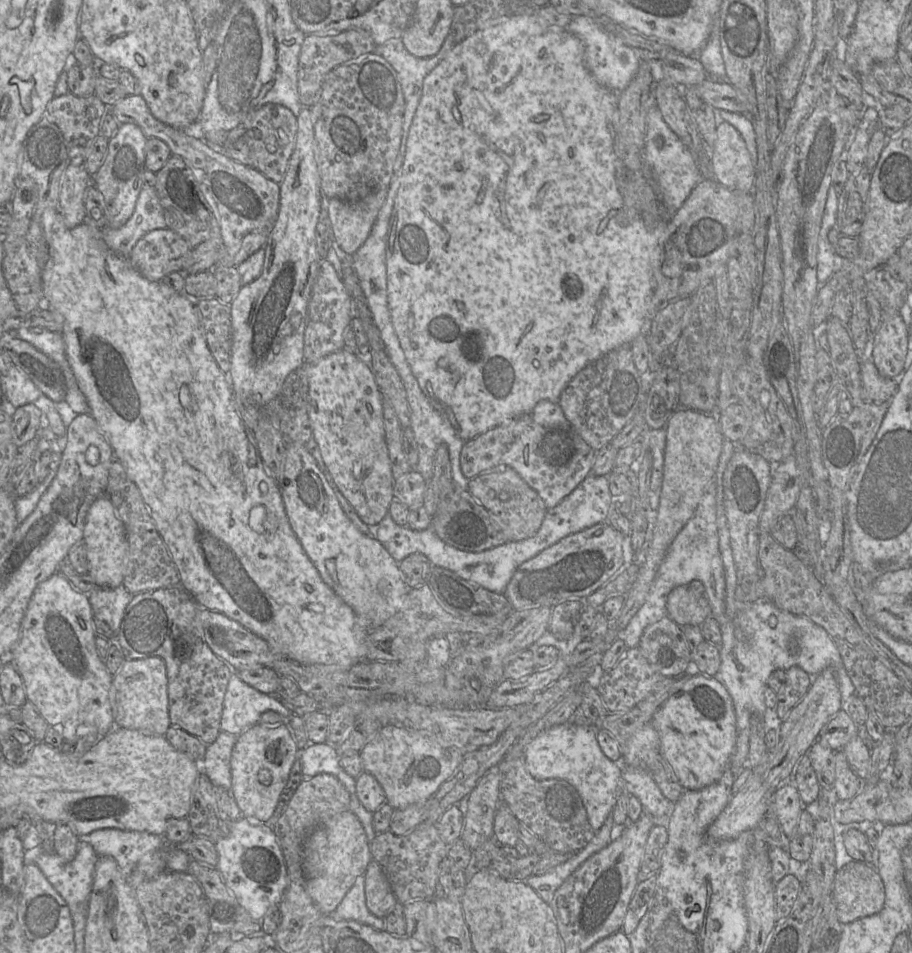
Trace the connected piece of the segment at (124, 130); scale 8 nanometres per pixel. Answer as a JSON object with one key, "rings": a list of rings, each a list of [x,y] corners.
{"rings":[[[120,124],[116,133],[108,140],[107,153],[102,165],[92,176],[95,187],[104,197],[109,228],[123,226],[134,212],[137,198],[143,187],[146,142],[147,138],[136,124]]]}

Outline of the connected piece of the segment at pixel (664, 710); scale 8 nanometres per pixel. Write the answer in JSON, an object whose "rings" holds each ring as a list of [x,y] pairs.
{"rings":[[[695,670],[677,677],[674,691],[654,713],[650,724],[659,736],[660,755],[672,767],[684,790],[700,790],[721,778],[735,751],[737,729],[731,696],[716,677],[705,676]]]}

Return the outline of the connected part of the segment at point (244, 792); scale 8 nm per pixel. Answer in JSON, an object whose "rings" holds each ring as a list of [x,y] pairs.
{"rings":[[[256,723],[238,735],[230,761],[232,778],[230,793],[243,816],[260,823],[267,823],[273,817],[297,757],[298,747],[286,723],[275,726]]]}

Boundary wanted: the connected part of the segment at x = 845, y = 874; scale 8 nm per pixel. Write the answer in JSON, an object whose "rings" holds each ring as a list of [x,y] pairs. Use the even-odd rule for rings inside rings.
{"rings":[[[853,860],[836,871],[832,897],[836,905],[837,918],[844,925],[879,913],[885,903],[885,887],[873,865]]]}

